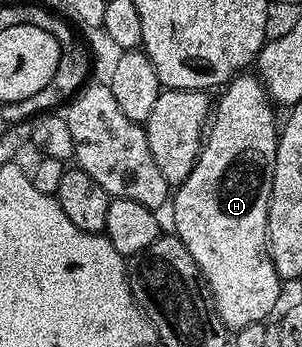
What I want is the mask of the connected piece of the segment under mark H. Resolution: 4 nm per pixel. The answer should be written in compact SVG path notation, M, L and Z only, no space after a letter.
M239 74L225 84L221 92L223 95L216 99L216 118L209 124L202 140L202 151L196 165L186 180L177 184L172 195L173 234L186 246L188 253L192 253L210 289L214 308L230 329L269 320L269 315L278 307L278 298L284 287L283 280L276 273L276 265L272 265L270 246L266 244L268 205L272 193L272 173L276 173L276 149L280 131L276 123L274 127L275 108L261 78L251 75Z

